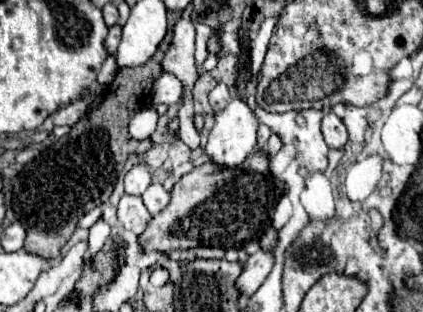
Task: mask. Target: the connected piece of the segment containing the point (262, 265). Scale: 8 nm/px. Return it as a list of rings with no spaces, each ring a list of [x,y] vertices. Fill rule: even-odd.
[[[261,249],[253,253],[245,263],[241,277],[237,279],[237,287],[241,295],[253,295],[261,287],[261,283],[265,281],[271,269],[273,269],[273,251]]]

